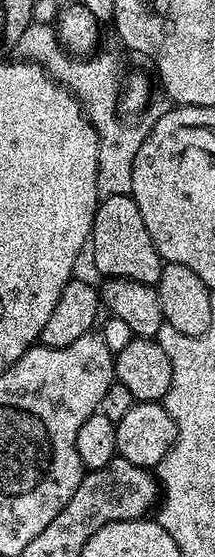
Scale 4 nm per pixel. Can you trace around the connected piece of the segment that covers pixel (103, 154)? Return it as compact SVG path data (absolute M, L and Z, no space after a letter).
M31 21L28 29L20 36L16 48L19 60L38 63L49 73L55 83L67 87L78 98L86 119L96 129L100 161L98 162L98 190L103 196L128 195L132 189L132 165L140 145L148 134L147 128L138 123L125 123L120 114L119 94L124 83L122 67L114 55L93 57L71 57L58 42L58 32L49 23Z

